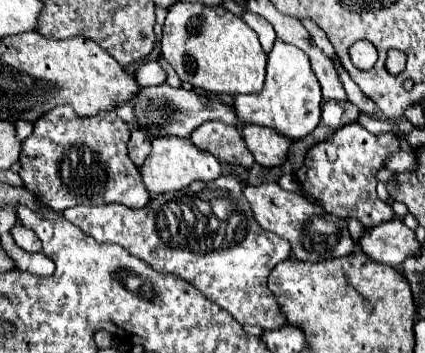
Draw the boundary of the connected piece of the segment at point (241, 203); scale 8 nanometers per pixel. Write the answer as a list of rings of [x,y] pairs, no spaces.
[[[221,175],[219,179],[211,183],[195,181],[181,191],[157,195],[143,209],[129,209],[117,203],[99,205],[99,207],[77,205],[77,207],[65,209],[63,215],[67,221],[77,225],[83,233],[91,235],[93,239],[101,243],[117,243],[123,249],[127,249],[131,255],[149,263],[155,271],[173,273],[189,281],[205,297],[209,297],[209,301],[217,303],[227,313],[231,313],[241,325],[259,325],[263,329],[279,329],[281,325],[287,323],[275,295],[267,287],[267,277],[277,263],[291,257],[291,245],[279,235],[273,235],[259,227],[249,207],[249,201],[243,195],[243,183],[231,175]]]

